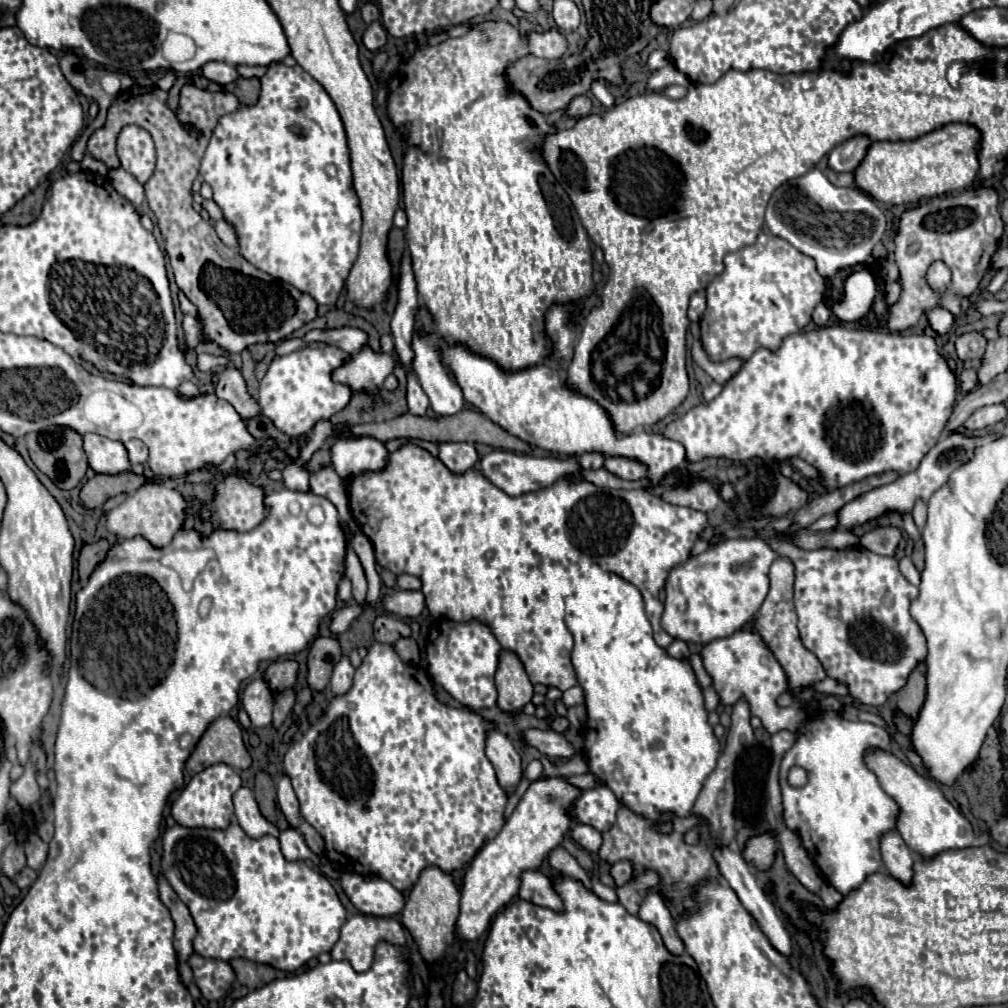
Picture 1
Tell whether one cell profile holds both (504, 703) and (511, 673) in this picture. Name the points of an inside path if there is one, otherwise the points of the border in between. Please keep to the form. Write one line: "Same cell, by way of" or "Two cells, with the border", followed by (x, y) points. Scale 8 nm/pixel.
Same cell, by way of (504, 686)

